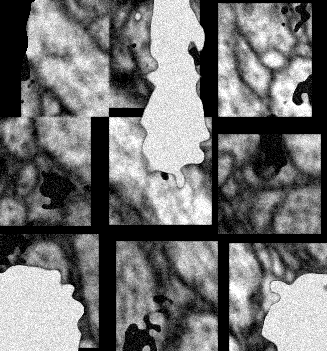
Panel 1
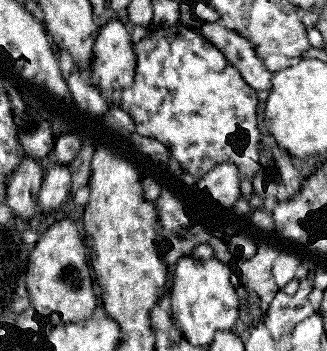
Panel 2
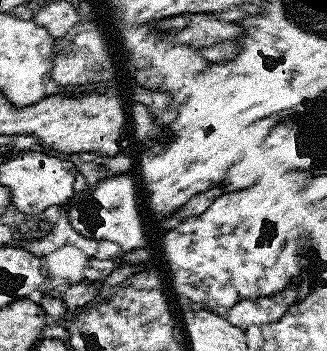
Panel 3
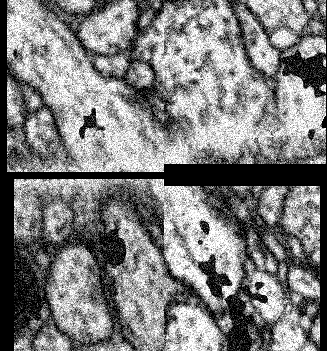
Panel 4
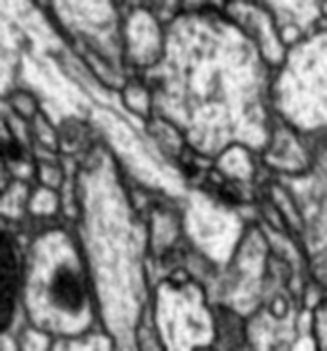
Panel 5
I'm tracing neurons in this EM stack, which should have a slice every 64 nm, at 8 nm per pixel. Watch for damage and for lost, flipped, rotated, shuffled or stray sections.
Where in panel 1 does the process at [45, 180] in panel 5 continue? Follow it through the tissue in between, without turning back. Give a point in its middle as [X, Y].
[29, 176]

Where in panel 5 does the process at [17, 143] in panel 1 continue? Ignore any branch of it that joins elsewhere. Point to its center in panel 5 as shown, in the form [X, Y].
[45, 132]

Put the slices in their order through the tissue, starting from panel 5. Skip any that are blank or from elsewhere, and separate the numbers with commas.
5, 2, 3, 4, 1

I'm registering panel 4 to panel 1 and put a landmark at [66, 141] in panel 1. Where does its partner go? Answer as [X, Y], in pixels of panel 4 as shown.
[86, 146]

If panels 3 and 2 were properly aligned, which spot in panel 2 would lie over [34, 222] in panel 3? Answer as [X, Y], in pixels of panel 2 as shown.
[247, 306]

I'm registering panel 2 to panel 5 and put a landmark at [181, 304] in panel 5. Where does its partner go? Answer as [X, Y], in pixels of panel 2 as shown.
[205, 281]

